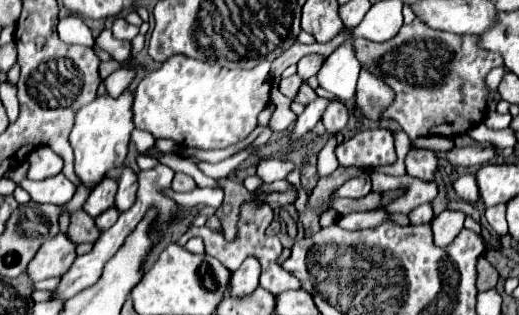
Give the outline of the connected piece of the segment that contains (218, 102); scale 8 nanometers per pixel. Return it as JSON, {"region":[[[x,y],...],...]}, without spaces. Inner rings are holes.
{"region":[[[173,55],[159,69],[149,71],[149,75],[139,83],[133,103],[133,123],[135,127],[149,131],[153,137],[173,139],[179,147],[195,145],[199,149],[223,149],[235,145],[257,127],[257,115],[269,103],[271,91],[269,71],[271,71],[269,61],[253,69],[227,69],[221,65],[209,65],[187,55]]]}

